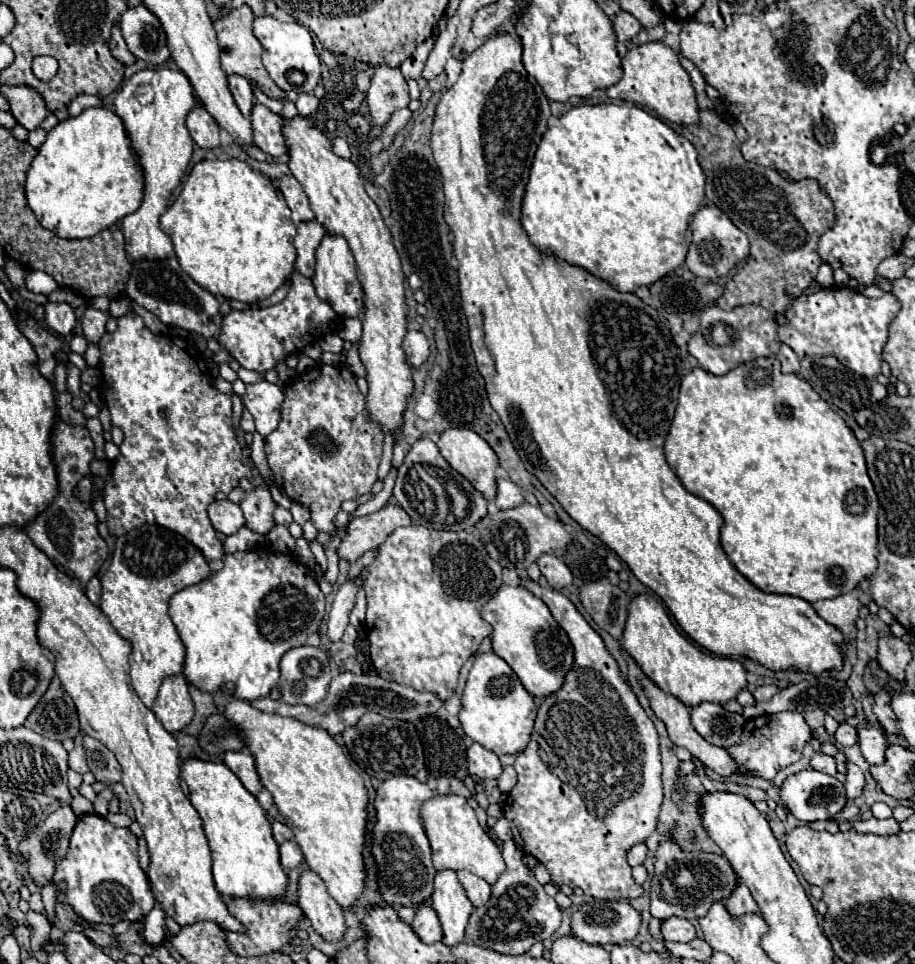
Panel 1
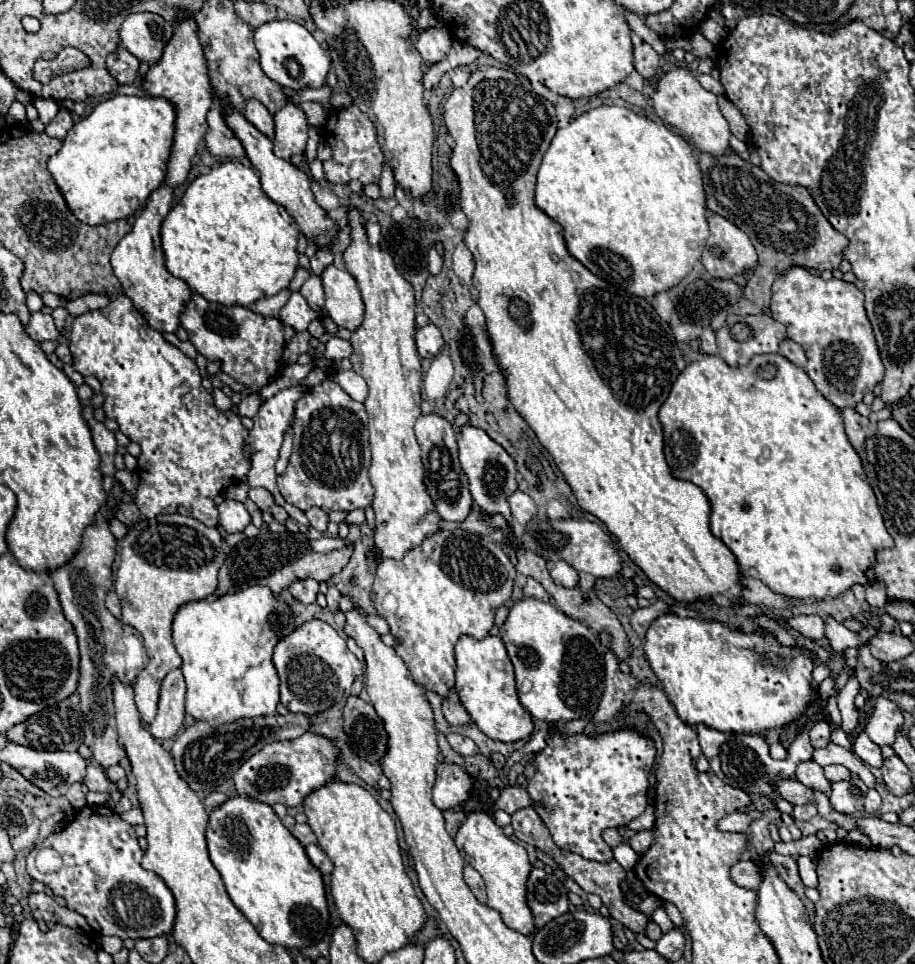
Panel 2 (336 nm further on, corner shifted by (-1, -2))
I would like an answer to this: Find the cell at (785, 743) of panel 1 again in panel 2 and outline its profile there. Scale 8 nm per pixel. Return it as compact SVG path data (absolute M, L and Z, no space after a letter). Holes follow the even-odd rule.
M804 761L804 763L800 763L798 765L798 769L796 769L796 777L798 777L798 781L800 783L804 783L804 785L808 785L808 787L812 787L812 789L818 789L818 791L822 791L822 793L830 793L830 781L824 777L824 773L822 773L822 767L820 765L816 765L814 761Z

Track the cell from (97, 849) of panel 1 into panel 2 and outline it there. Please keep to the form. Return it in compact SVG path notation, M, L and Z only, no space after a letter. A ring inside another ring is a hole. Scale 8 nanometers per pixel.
M106 805L84 807L76 815L76 819L68 823L60 833L52 833L40 845L36 845L36 849L28 855L28 875L36 881L42 881L46 887L50 887L54 895L64 897L68 903L68 909L84 915L88 925L100 935L116 935L120 939L150 939L158 935L170 935L174 927L174 919L176 919L174 895L156 873L146 871L140 865L142 855L144 851L138 845L134 827L122 821L116 811L112 811ZM42 847L52 847L62 855L62 867L52 875L40 873L34 865L36 853Z

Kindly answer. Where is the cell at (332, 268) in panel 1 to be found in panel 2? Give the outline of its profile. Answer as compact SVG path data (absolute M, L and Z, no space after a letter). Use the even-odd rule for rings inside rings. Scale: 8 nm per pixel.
M334 265L324 269L322 283L326 291L326 313L338 327L346 327L354 331L362 325L364 319L364 303L358 291L356 279Z

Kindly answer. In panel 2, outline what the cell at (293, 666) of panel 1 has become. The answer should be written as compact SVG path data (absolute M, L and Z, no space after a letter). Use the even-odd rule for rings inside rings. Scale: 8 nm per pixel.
M320 619L304 621L290 635L280 639L274 647L274 665L280 677L280 703L288 711L304 715L328 711L348 693L354 679L364 673L364 665L346 647L344 637Z

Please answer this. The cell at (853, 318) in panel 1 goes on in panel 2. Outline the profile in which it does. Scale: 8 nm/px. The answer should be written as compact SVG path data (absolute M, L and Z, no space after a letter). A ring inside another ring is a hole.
M792 267L772 285L770 315L784 323L788 337L804 347L808 357L804 371L836 407L856 407L862 395L882 381L884 365L866 317L864 293L854 283L842 279L824 281L804 267Z

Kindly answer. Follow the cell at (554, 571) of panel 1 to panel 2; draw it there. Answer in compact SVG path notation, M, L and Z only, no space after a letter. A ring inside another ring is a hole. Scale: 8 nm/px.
M548 561L548 571L556 585L562 585L568 589L578 585L578 573L566 561Z

